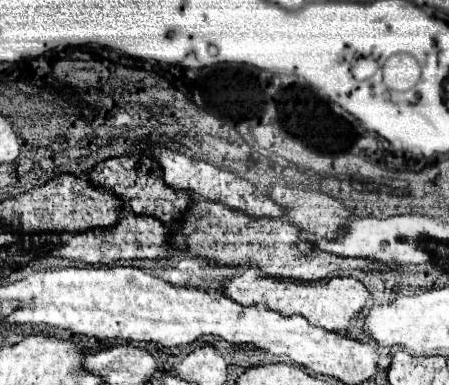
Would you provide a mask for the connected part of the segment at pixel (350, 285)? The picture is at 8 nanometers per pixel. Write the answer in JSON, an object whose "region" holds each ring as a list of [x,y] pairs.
{"region":[[[249,267],[247,271],[231,277],[225,287],[227,295],[241,305],[265,305],[267,309],[285,317],[303,315],[311,325],[333,333],[345,333],[351,319],[355,319],[371,299],[371,291],[353,277],[331,277],[327,281],[277,281],[273,277],[263,277],[261,269],[257,267]]]}

